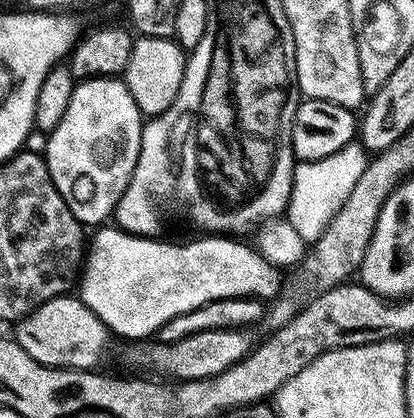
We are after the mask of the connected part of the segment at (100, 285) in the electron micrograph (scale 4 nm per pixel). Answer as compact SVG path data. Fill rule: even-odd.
M104 226L99 229L100 232L96 237L91 237L90 247L86 252L86 263L82 269L82 283L79 285L78 292L83 302L93 314L108 328L109 333L125 336L128 340L136 340L132 342L144 342L147 336L155 337L161 328L164 328L174 318L185 316L191 312L199 312L209 306L219 305L225 300L247 300L249 298L259 300L261 302L271 302L281 295L284 280L281 269L275 268L268 259L261 255L255 248L247 248L244 244L238 244L237 239L223 238L220 236L212 236L209 238L200 238L194 244L163 244L163 239L149 238L147 236L131 236L128 232L121 232L119 227Z

